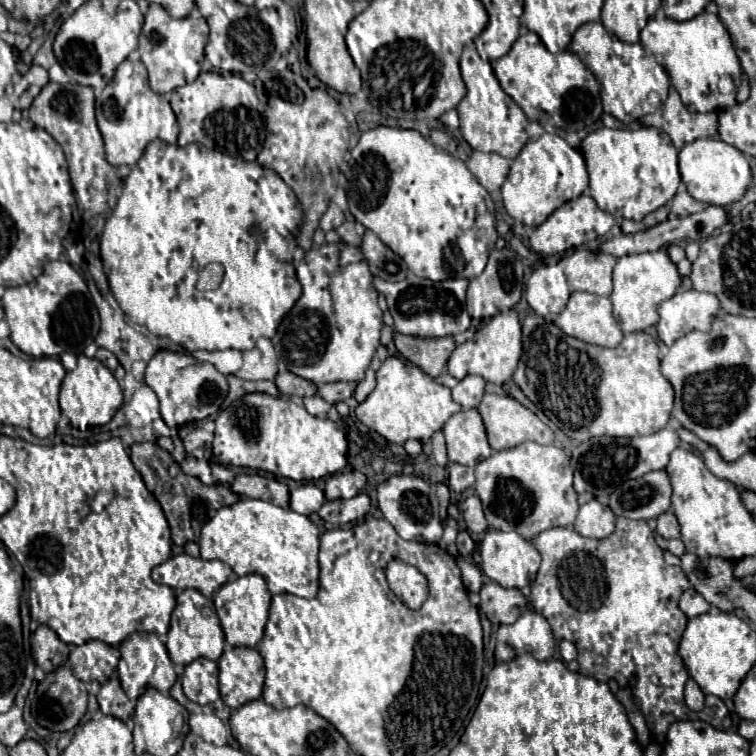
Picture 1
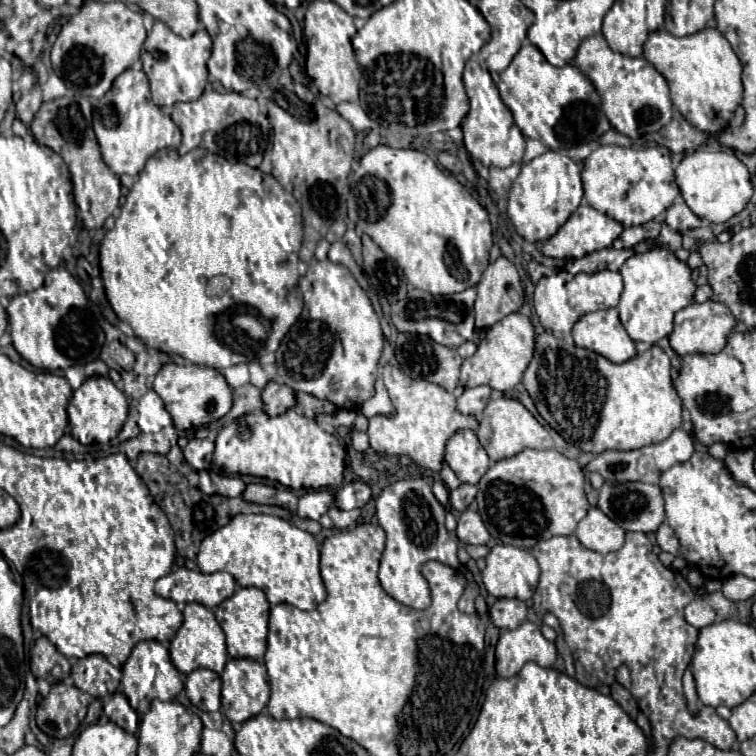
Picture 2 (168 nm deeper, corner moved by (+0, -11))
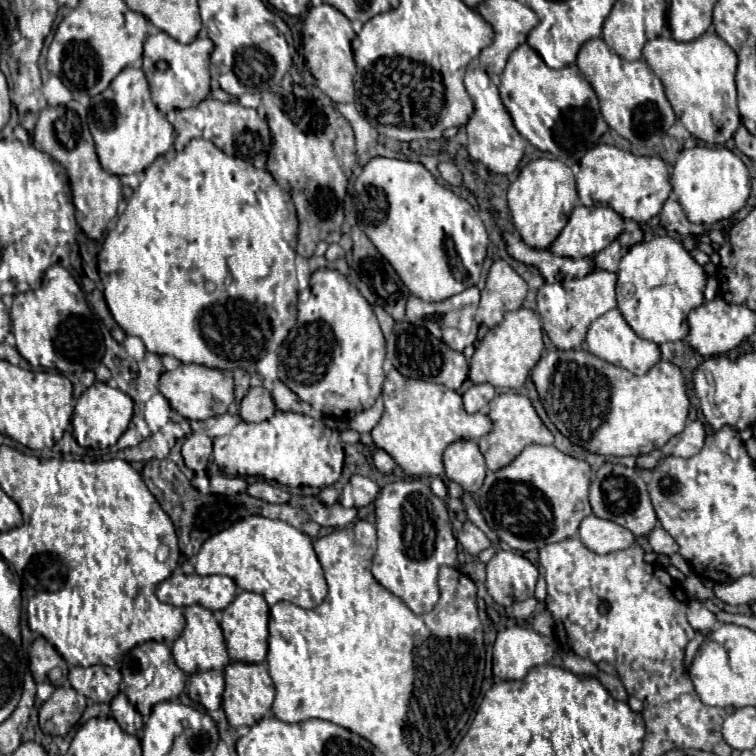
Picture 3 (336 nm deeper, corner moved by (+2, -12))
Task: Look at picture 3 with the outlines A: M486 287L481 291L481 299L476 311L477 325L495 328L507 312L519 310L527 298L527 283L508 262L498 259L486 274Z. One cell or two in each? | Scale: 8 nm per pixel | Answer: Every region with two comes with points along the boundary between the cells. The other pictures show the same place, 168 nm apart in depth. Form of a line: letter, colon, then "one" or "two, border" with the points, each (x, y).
A: one

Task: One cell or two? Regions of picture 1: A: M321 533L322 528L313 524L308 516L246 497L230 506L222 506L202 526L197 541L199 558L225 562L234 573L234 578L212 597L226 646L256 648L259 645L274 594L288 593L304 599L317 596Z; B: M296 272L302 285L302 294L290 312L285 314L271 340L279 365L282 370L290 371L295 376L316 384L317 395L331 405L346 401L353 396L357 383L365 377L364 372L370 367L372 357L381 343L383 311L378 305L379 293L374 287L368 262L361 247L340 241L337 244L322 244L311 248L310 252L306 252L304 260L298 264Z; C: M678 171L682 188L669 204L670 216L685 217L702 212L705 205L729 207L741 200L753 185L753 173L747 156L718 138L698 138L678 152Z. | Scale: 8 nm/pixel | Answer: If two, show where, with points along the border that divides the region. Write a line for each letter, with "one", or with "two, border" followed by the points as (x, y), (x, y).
A: two, border (234, 576), (257, 573), (264, 580), (267, 590), (272, 595)
B: two, border (357, 382), (332, 381), (317, 387)
C: two, border (683, 186), (691, 195), (705, 204)

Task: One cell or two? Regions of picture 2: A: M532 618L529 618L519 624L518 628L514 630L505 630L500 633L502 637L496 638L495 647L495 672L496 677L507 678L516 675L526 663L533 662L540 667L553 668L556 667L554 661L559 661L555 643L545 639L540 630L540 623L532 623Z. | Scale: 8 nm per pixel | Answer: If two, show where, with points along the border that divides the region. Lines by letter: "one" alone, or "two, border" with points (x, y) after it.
A: one

